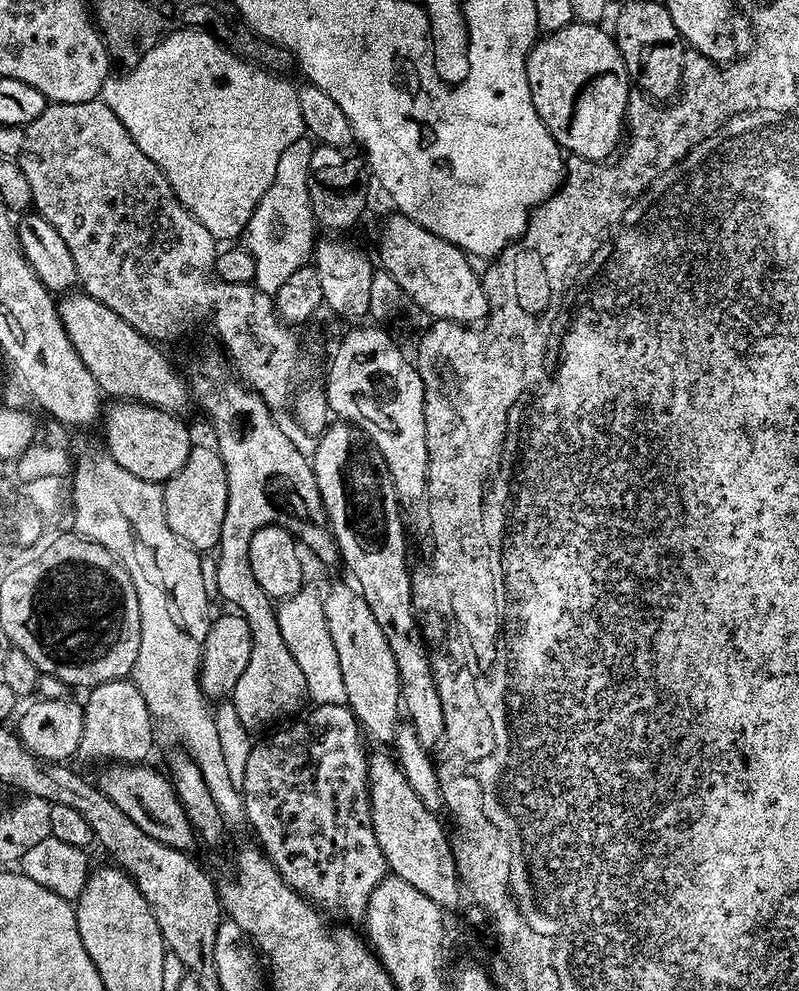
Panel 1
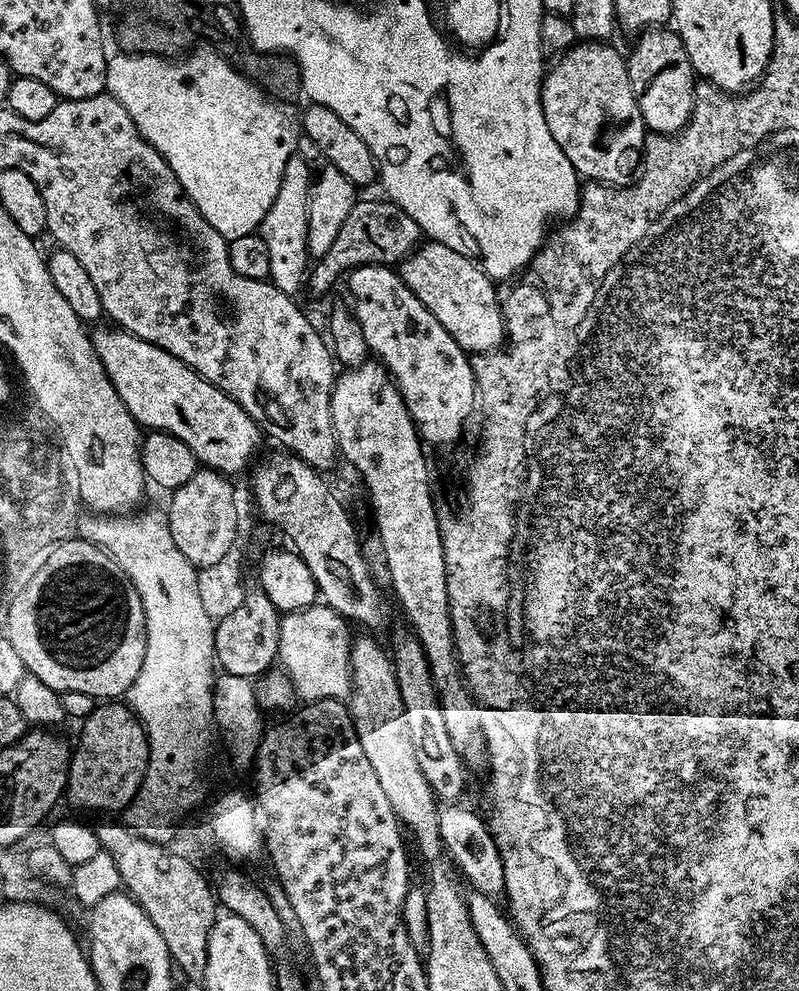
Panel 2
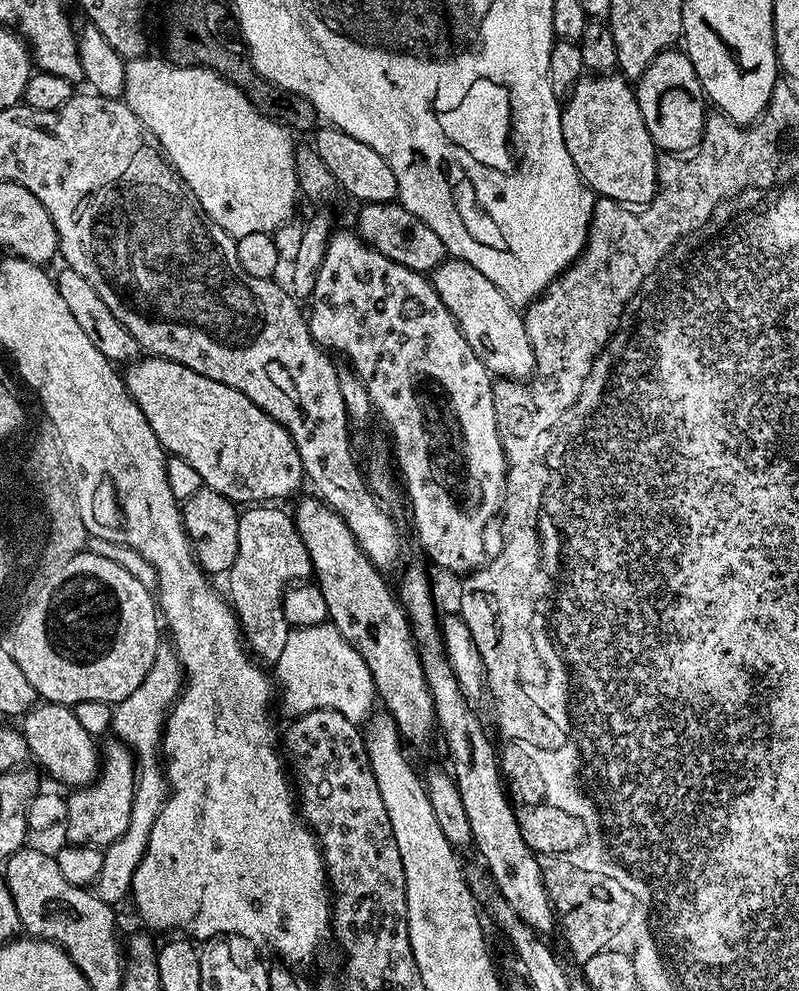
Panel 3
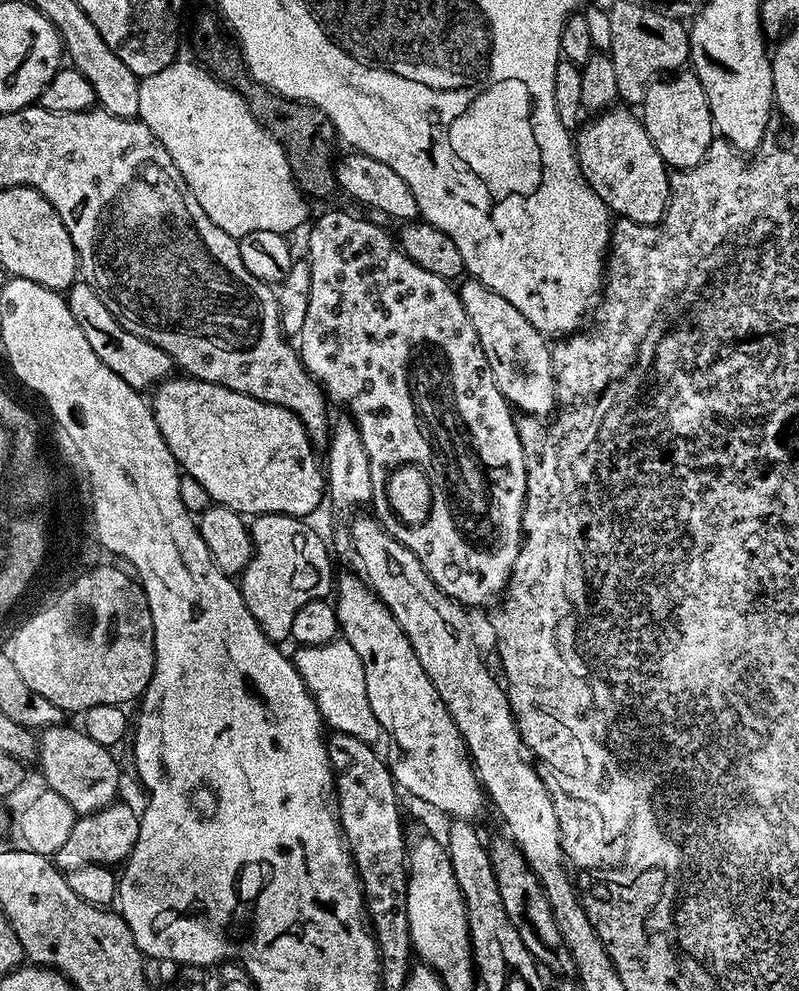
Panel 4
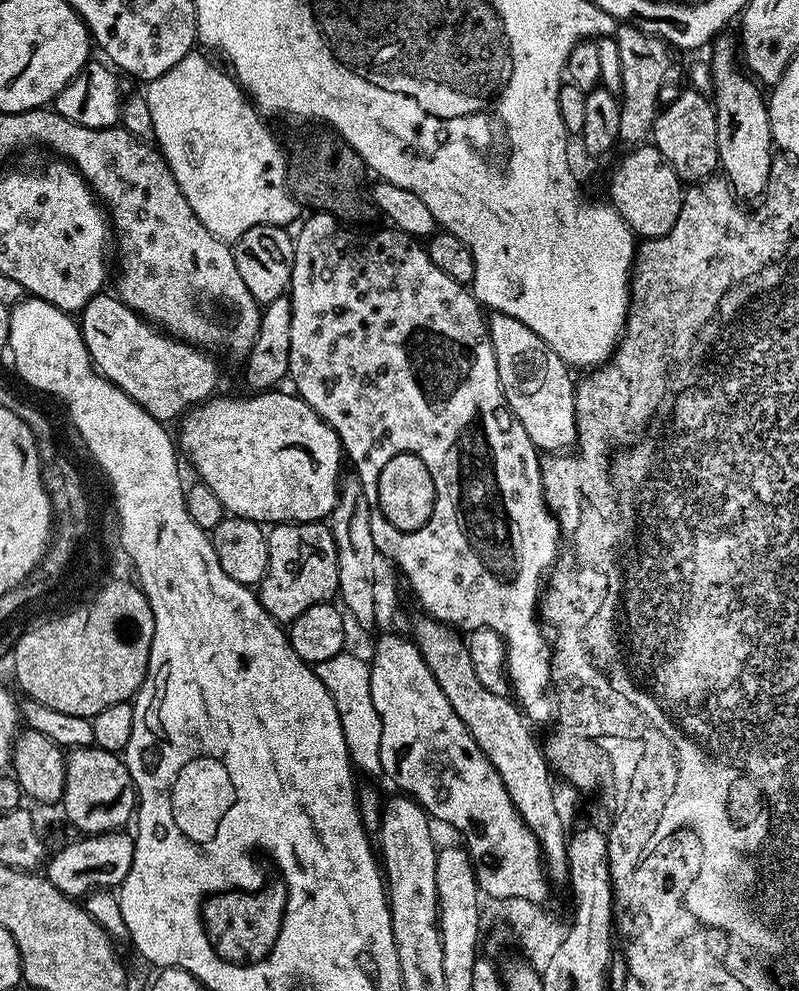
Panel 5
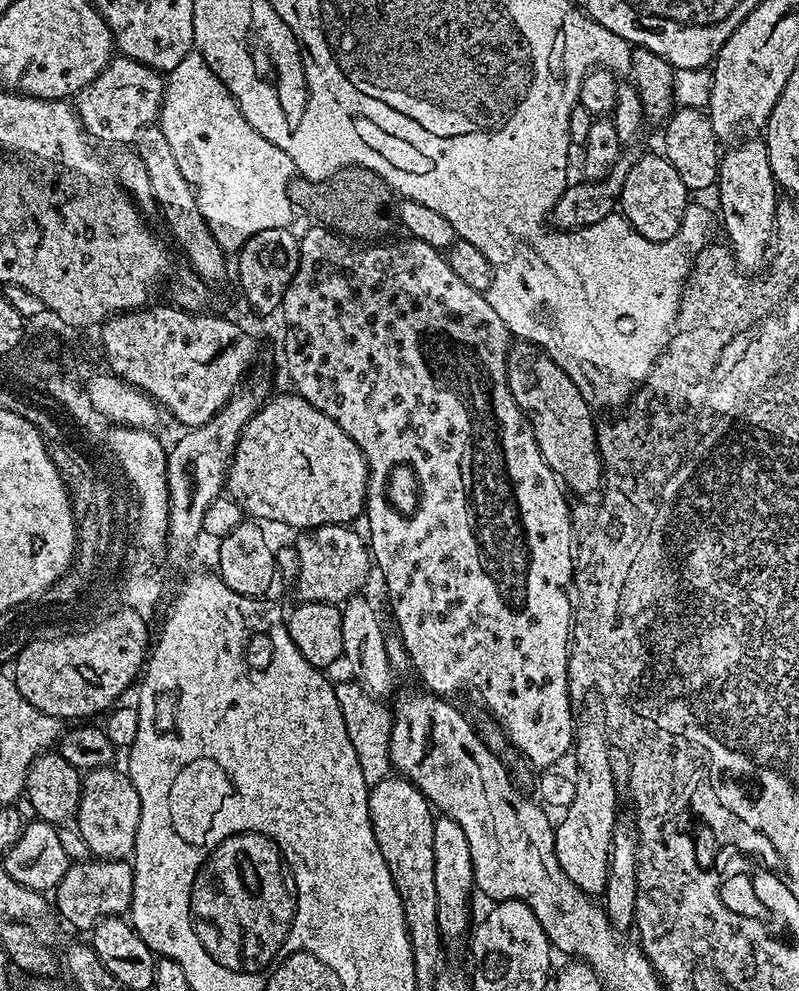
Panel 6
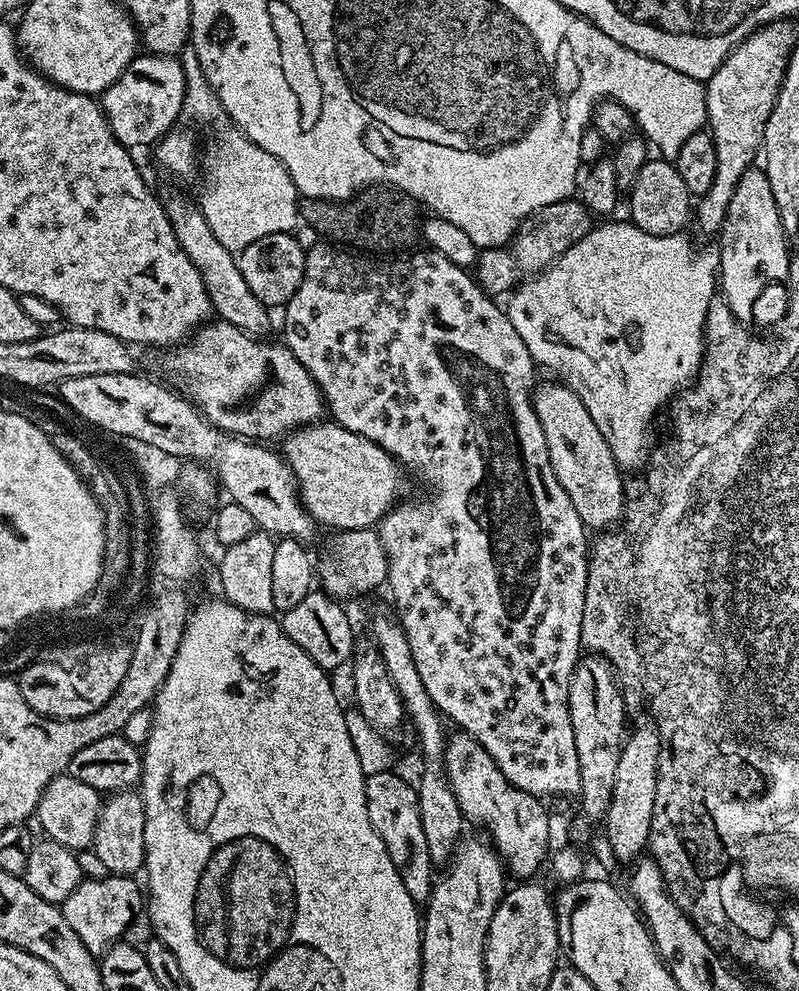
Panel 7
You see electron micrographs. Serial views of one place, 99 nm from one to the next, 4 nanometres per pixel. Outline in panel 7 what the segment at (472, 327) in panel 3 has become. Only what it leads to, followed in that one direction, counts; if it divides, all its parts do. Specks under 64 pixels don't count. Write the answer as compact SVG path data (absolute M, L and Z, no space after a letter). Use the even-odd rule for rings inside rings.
M537 383L532 393L532 405L538 414L538 422L542 422L542 434L546 434L550 466L562 490L570 494L570 502L574 502L574 510L578 510L578 518L582 518L585 529L611 529L623 517L626 507L620 463L614 458L610 446L606 446L602 430L594 426L590 410L582 406L582 398L571 392L567 384L555 383Z

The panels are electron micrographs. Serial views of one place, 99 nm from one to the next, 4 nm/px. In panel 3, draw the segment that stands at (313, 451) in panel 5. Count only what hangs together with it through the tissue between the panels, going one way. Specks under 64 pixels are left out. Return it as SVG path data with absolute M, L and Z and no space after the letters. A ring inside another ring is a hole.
M151 354L137 358L123 369L124 385L134 398L134 402L146 414L146 422L150 422L150 430L158 438L165 453L182 458L198 470L204 487L222 494L237 506L252 506L257 502L284 502L287 496L295 497L300 483L306 477L302 470L302 458L298 458L298 450L294 446L294 438L270 414L266 414L246 394L234 390L230 386L222 386L222 382L214 382L214 378L206 378L190 366L182 366L173 360Z

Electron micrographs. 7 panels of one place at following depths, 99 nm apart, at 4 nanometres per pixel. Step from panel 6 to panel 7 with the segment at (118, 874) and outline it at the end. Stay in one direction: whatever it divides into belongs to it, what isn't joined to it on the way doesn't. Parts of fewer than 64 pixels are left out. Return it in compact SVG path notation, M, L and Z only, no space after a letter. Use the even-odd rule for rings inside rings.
M106 875L96 879L81 879L80 885L66 898L62 905L62 911L66 922L70 922L70 930L82 938L86 950L99 958L104 955L106 949L121 939L120 936L132 924L136 915L141 915L146 904L146 896L136 885L137 881L131 876Z

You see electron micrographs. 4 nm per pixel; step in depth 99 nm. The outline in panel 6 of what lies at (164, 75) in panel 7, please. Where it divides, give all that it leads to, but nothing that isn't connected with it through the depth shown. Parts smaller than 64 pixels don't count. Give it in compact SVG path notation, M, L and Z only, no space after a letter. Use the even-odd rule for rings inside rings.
M113 55L102 74L95 76L74 97L74 107L85 132L104 144L135 145L140 130L157 123L164 101L165 77L129 56Z

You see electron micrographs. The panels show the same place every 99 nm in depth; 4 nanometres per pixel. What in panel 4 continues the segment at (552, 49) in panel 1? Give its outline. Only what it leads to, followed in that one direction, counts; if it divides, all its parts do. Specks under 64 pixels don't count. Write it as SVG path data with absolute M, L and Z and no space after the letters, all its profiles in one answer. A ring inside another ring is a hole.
M613 106L593 115L592 121L575 133L576 160L586 182L602 198L609 213L639 224L657 224L668 208L670 169L662 154L654 150L643 119L632 112L635 111L628 106Z

